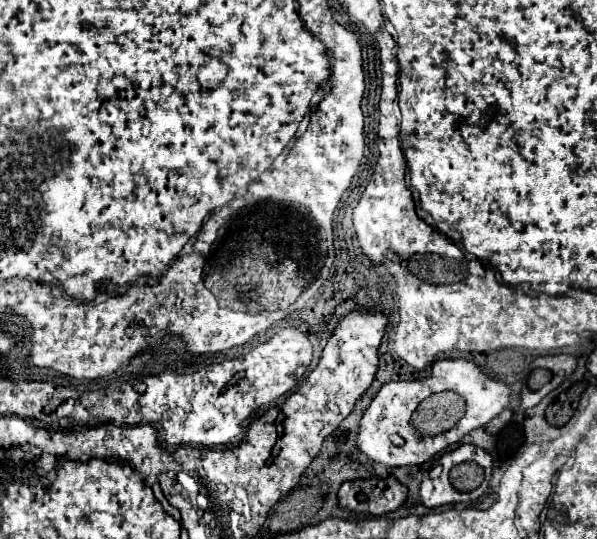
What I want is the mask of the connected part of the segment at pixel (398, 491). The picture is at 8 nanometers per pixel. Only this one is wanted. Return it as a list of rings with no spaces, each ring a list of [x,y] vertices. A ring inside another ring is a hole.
[[[390,477],[390,483],[386,481],[386,487],[384,479],[356,479],[346,481],[338,491],[342,509],[376,517],[398,509],[406,501],[406,497],[406,485],[402,485],[394,477]]]

